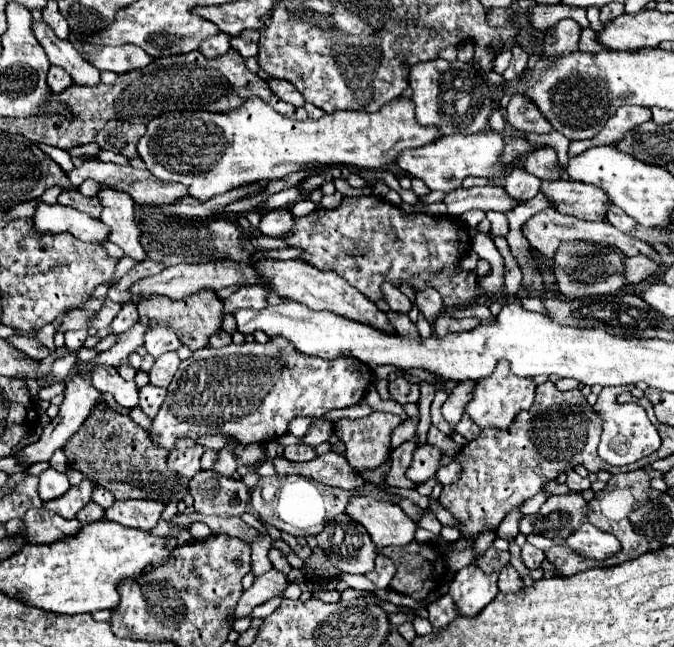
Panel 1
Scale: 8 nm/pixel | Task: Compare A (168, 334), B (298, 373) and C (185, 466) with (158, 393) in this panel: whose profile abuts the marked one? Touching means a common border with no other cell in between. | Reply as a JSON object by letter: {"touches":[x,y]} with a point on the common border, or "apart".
{"A":"apart","B":{"touches":[162,404]},"C":"apart"}

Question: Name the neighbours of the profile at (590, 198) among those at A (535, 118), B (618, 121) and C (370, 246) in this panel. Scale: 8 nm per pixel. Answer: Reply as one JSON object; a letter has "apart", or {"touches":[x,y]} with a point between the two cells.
{"A":"apart","B":"apart","C":"apart"}

